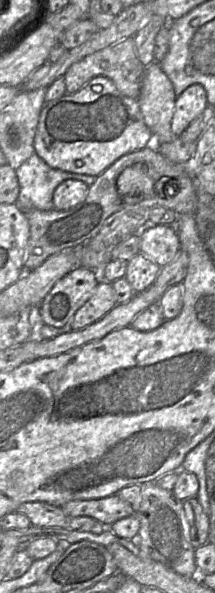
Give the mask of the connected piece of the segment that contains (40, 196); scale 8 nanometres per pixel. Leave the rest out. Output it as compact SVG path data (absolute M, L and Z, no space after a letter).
M35 152L17 170L19 196L17 206L24 212L54 209L53 192L67 179L83 181L90 186L96 176L70 173L48 166Z

